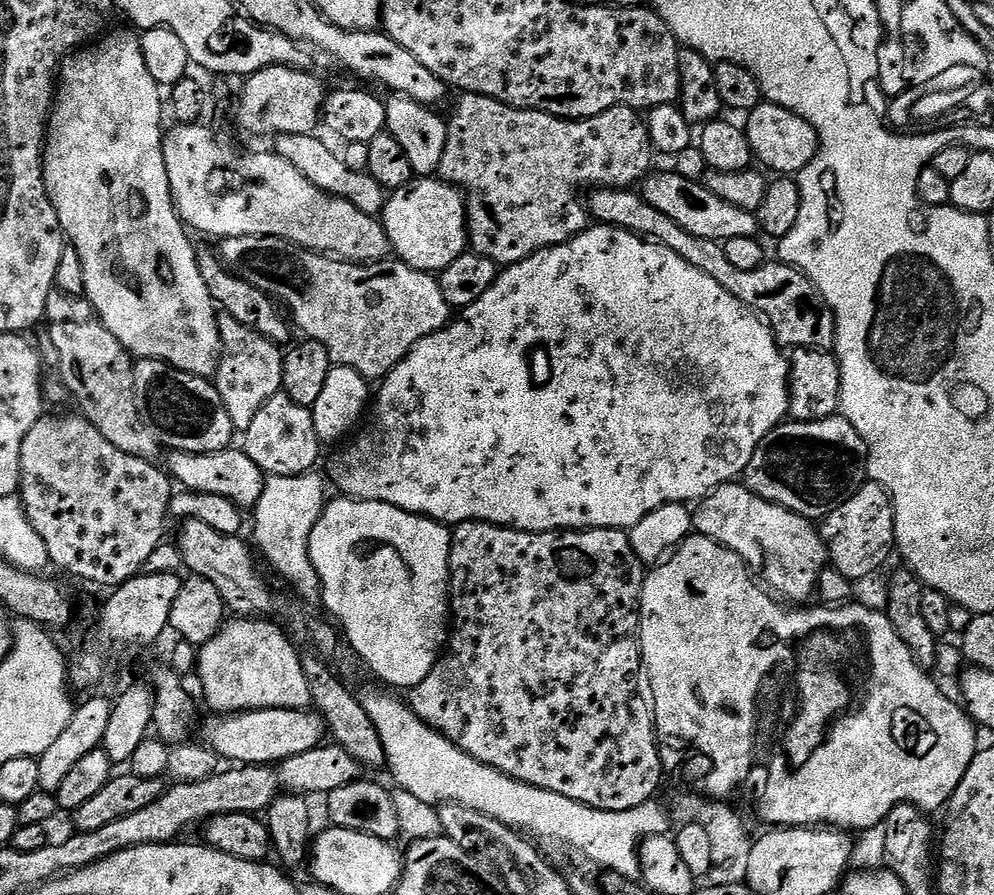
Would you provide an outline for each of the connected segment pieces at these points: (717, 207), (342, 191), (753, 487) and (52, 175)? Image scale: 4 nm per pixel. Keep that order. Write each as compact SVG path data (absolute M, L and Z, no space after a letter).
M656 170L645 176L642 181L642 195L646 202L650 202L650 206L662 210L662 214L666 214L668 218L674 218L678 226L690 230L690 234L698 238L723 242L730 238L756 236L762 228L757 213L747 212L731 202L726 202L708 189L703 182L682 178L674 170Z
M277 135L274 151L282 158L286 158L286 162L290 162L290 166L295 166L302 174L306 174L306 178L310 178L310 182L314 182L314 186L318 186L323 192L329 192L332 196L337 196L358 206L358 210L362 210L362 214L379 217L384 211L386 199L386 189L383 185L379 184L367 170L359 172L346 166L343 155L336 153L335 156L330 145L323 144L322 141L316 139L307 136Z
M840 414L825 420L792 420L770 430L770 434L762 438L758 450L754 450L754 458L750 458L742 477L750 491L763 500L780 504L813 522L823 521L824 517L838 510L842 502L854 498L868 479L868 446L858 430L854 430L851 422Z
M135 31L132 32L116 32L113 36L105 35L99 43L89 43L65 56L58 73L59 84L46 129L44 184L48 188L48 196L52 199L54 210L60 219L61 230L66 233L71 247L78 250L78 258L82 258L82 270L86 274L84 296L91 301L101 321L120 340L122 346L128 349L133 357L165 360L167 364L173 364L178 370L186 370L195 376L212 378L215 377L216 369L220 366L221 354L218 305L212 299L210 290L206 290L206 278L202 278L198 248L192 245L191 238L193 237L184 221L181 220L179 212L176 211L175 202L172 201L170 178L166 174L166 162L164 161L165 129L160 128L162 88L154 82L154 78L150 78L150 70L146 70L146 58L142 58L140 36Z

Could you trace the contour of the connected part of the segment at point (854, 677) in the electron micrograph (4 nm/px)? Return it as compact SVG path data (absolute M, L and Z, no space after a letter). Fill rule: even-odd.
M699 534L687 536L671 555L661 560L644 577L640 595L640 651L647 683L648 680L652 683L650 699L656 713L656 735L662 745L665 765L671 771L681 770L687 780L695 784L697 791L718 800L728 798L742 780L748 779L753 770L760 766L763 770L754 778L756 804L770 826L835 826L861 834L878 827L900 804L912 804L928 814L933 814L939 808L941 811L954 790L958 790L978 751L978 728L972 717L928 677L931 675L912 657L906 642L898 638L894 626L883 611L875 612L857 602L820 608L788 606L788 609L784 609L785 605L775 595L765 591L758 580L756 585L755 579L757 577L737 552L731 552L725 544Z

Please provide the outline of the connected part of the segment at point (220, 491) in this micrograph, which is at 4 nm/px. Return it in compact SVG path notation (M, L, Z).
M239 447L224 448L220 452L207 452L199 456L193 452L173 451L166 463L166 471L181 489L189 492L205 492L230 498L241 509L255 509L256 503L262 498L266 474Z

